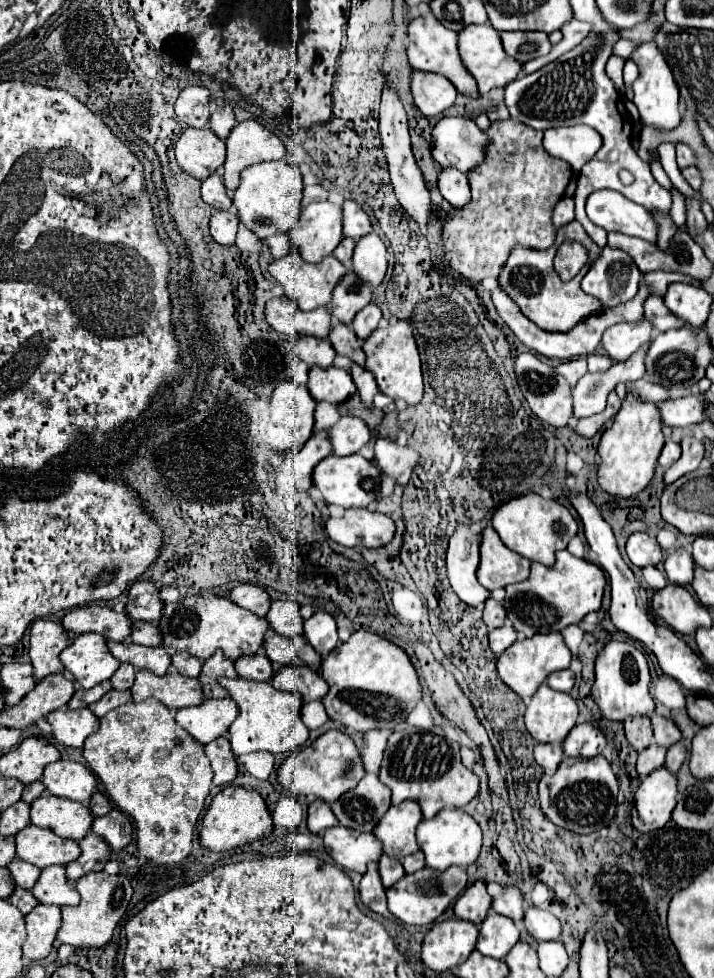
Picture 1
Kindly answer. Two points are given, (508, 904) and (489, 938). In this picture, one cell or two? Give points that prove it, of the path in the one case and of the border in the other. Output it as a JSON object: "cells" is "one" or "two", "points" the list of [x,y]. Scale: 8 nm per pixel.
{"cells":"two","points":[[490,910],[497,912],[502,916],[507,916],[508,918],[514,920],[514,922],[516,922],[517,925],[522,926]]}

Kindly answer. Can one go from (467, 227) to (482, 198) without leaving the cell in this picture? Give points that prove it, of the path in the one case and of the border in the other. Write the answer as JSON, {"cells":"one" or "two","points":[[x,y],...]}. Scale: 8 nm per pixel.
{"cells":"one","points":[[476,226]]}

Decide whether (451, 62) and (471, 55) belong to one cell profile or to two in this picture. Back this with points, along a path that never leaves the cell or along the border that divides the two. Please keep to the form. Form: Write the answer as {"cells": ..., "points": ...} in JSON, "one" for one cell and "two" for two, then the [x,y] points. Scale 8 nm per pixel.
{"cells":"two","points":[[459,33],[458,48],[463,65],[466,66],[470,74],[475,78],[480,94]]}

